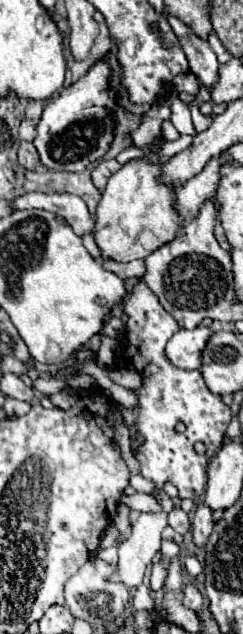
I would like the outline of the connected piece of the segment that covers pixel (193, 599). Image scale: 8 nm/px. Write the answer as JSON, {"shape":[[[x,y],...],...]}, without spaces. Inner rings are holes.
{"shape":[[[187,583],[185,587],[183,587],[183,593],[185,593],[185,607],[189,607],[189,609],[193,609],[195,613],[199,613],[201,611],[201,607],[203,607],[203,595],[199,593],[199,589],[193,585],[193,583]]]}

